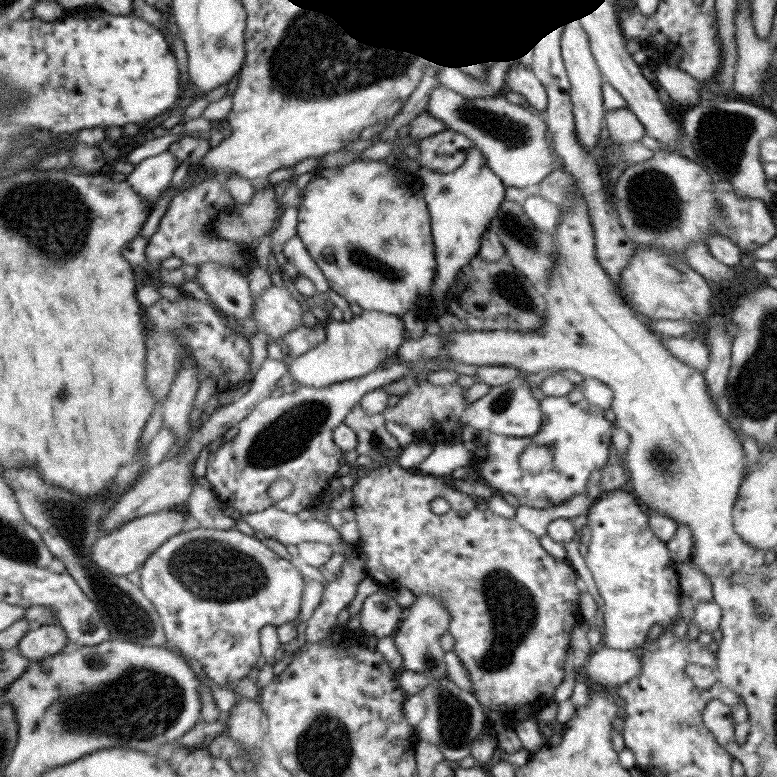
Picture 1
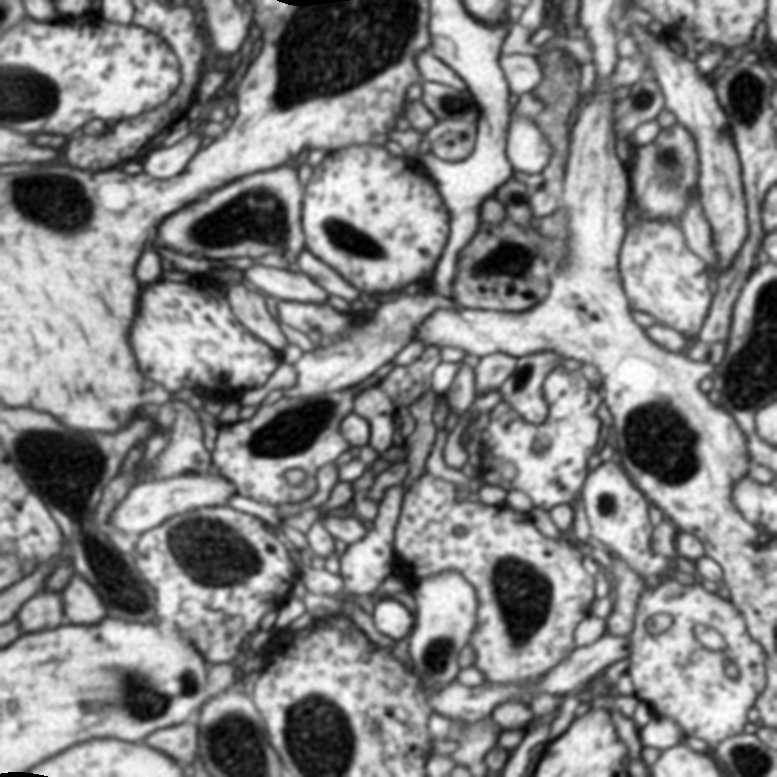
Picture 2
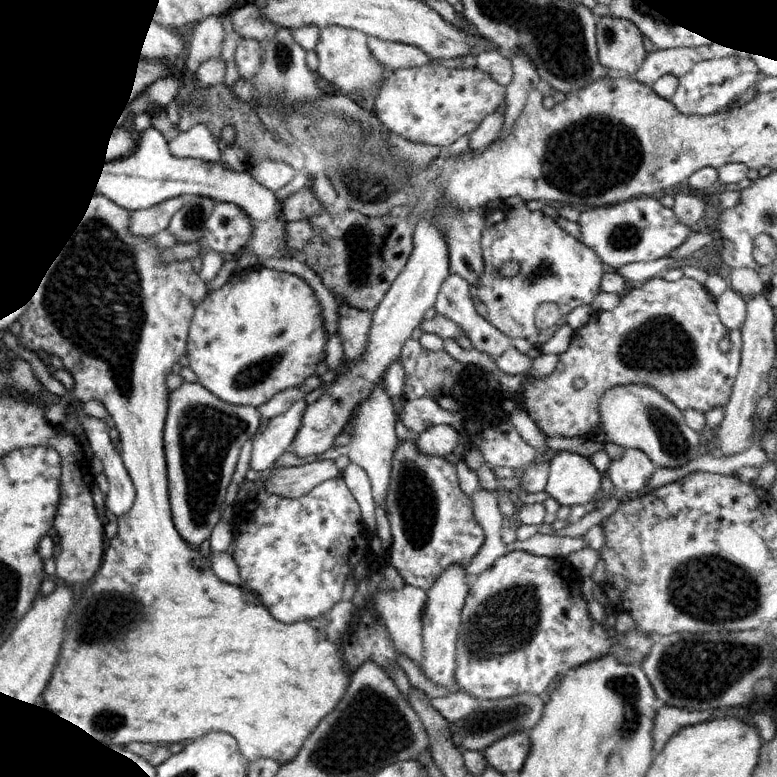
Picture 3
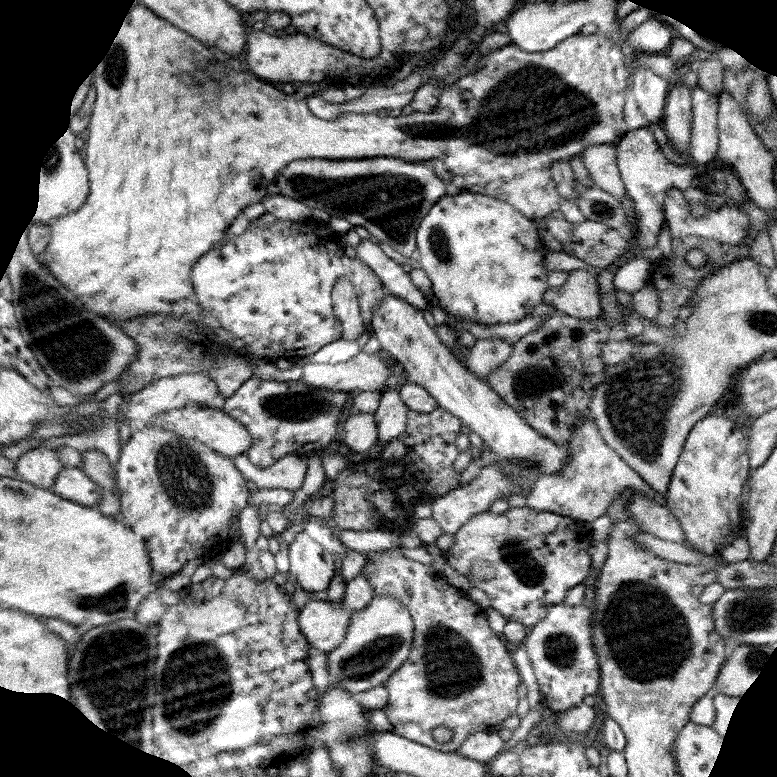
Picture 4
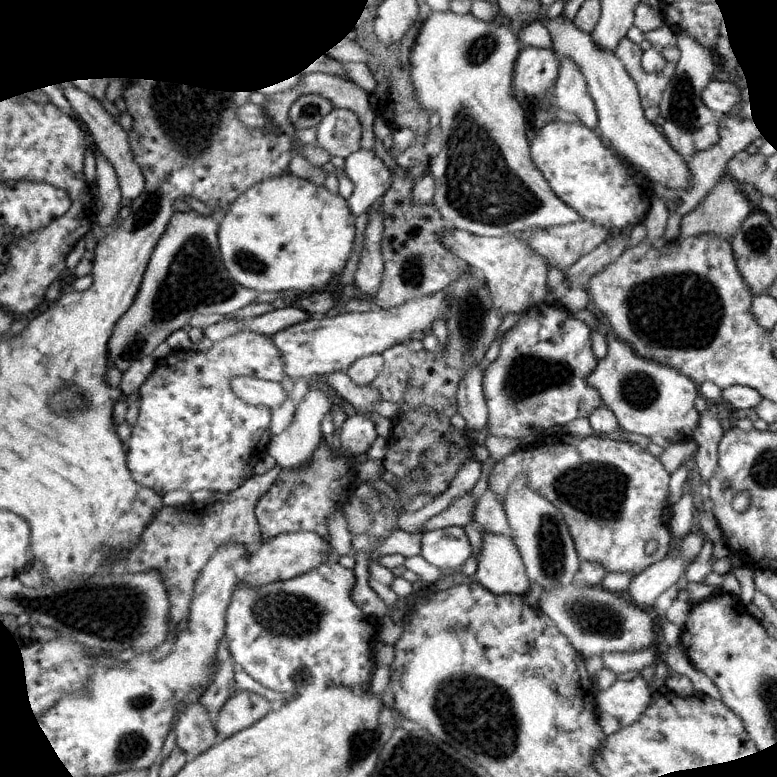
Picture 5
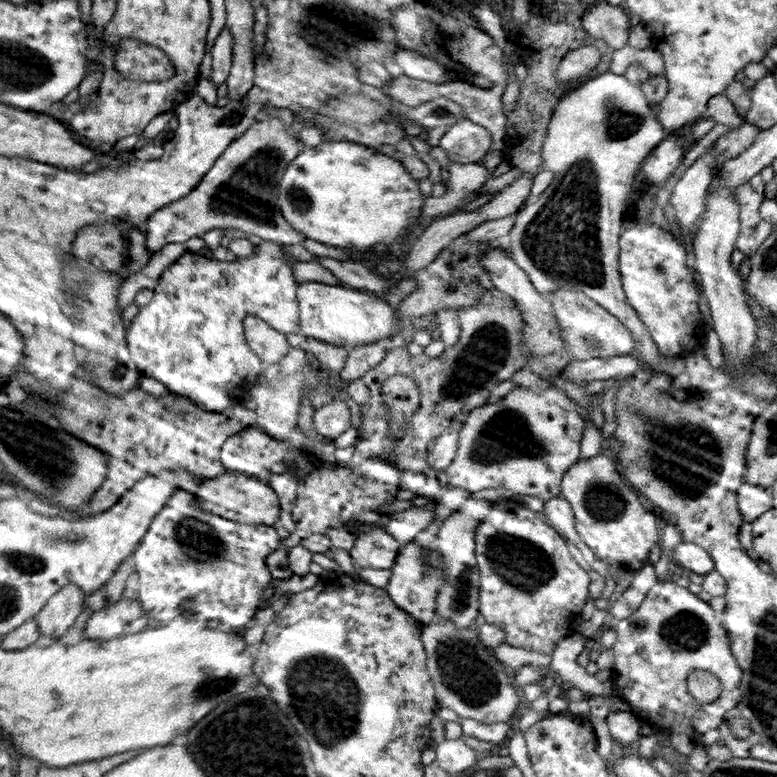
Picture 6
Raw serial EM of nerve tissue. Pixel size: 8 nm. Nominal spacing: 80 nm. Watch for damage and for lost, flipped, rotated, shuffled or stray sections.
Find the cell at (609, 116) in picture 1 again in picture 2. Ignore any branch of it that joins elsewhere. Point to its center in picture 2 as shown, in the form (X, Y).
(646, 102)

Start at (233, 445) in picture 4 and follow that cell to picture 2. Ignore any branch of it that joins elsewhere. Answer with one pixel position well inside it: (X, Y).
(148, 506)

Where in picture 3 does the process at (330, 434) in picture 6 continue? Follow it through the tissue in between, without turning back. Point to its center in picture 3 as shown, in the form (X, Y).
(441, 439)

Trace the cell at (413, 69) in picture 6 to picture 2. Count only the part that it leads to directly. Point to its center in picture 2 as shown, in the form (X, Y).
(434, 70)

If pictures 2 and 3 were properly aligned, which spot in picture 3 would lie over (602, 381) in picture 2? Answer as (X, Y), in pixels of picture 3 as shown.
(506, 197)

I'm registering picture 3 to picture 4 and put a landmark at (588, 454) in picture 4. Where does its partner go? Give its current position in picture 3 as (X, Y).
(422, 220)

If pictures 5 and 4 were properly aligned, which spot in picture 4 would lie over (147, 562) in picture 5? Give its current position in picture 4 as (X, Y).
(127, 331)

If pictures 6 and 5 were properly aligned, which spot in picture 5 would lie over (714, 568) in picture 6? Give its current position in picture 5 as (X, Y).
(765, 394)

